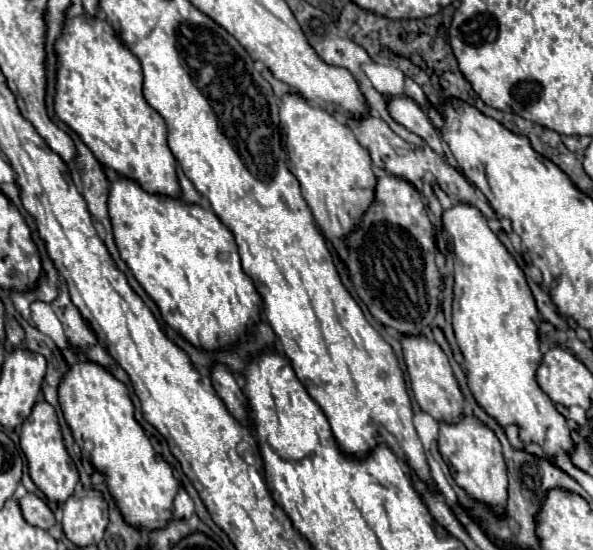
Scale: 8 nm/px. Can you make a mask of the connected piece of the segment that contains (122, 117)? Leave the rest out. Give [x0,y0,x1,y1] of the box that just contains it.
[54,16,180,196]

